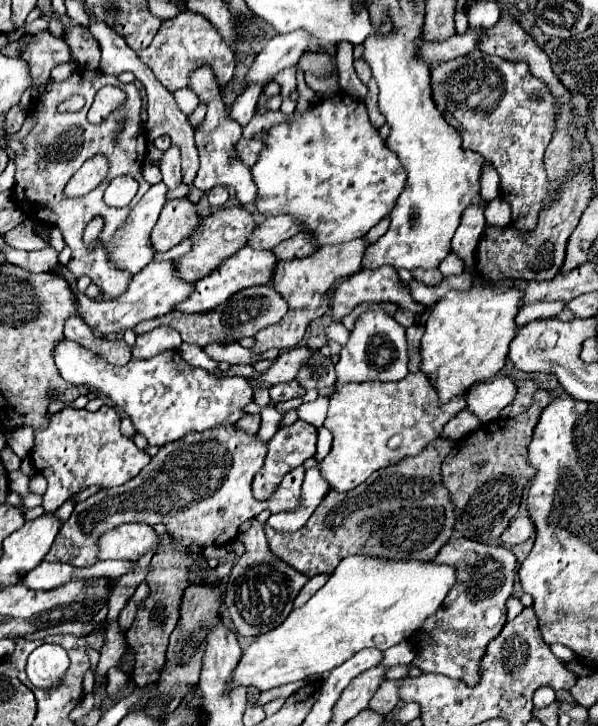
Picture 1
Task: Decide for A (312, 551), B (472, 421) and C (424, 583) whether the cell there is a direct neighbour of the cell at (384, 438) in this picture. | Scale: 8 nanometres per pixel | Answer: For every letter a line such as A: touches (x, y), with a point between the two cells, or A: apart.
A: touches (382, 468)
B: touches (450, 419)
C: apart

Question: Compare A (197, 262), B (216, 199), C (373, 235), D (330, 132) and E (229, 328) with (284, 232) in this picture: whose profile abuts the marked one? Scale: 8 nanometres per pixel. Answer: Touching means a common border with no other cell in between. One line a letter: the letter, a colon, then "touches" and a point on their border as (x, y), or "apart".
A: touches (252, 234)
B: apart
C: apart
D: touches (290, 215)
E: apart

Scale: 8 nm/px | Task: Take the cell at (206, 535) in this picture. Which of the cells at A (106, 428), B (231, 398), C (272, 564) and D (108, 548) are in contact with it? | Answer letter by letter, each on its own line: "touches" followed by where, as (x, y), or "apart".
A: touches (129, 479)
B: touches (197, 431)
C: touches (242, 523)
D: touches (116, 527)

